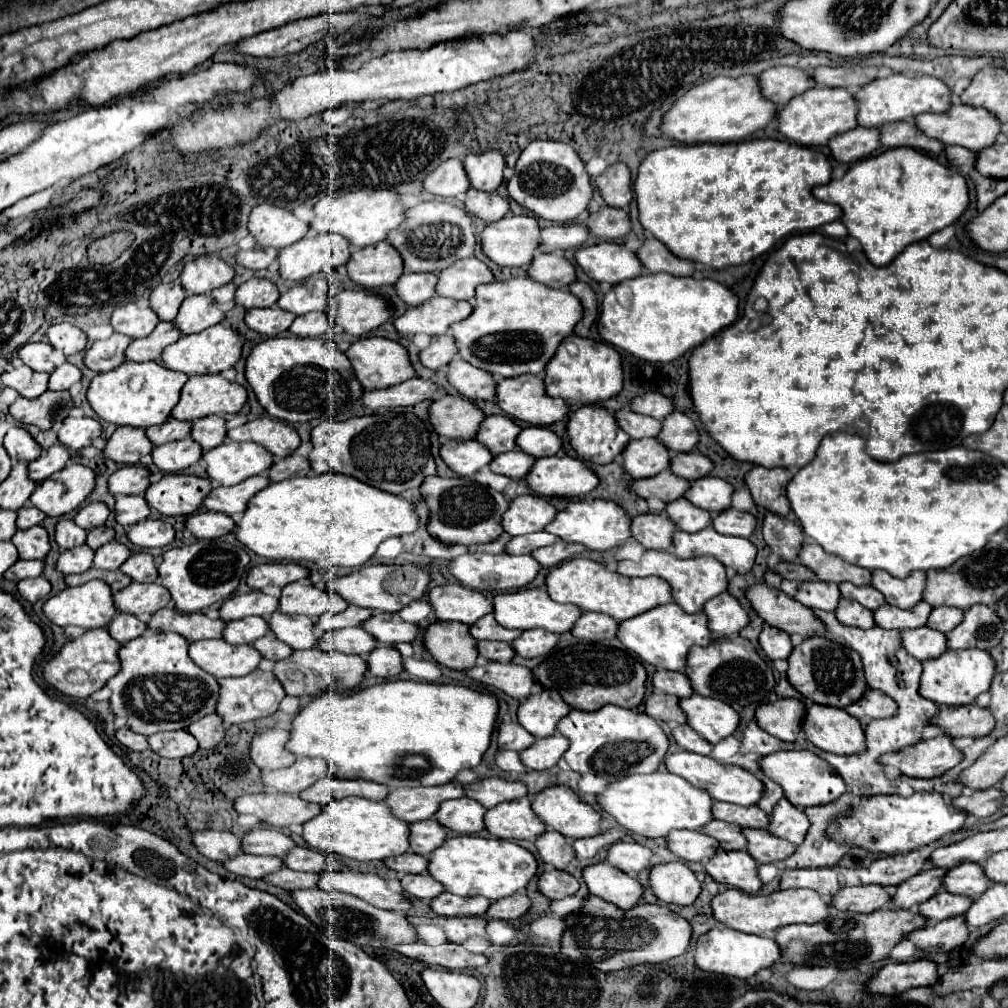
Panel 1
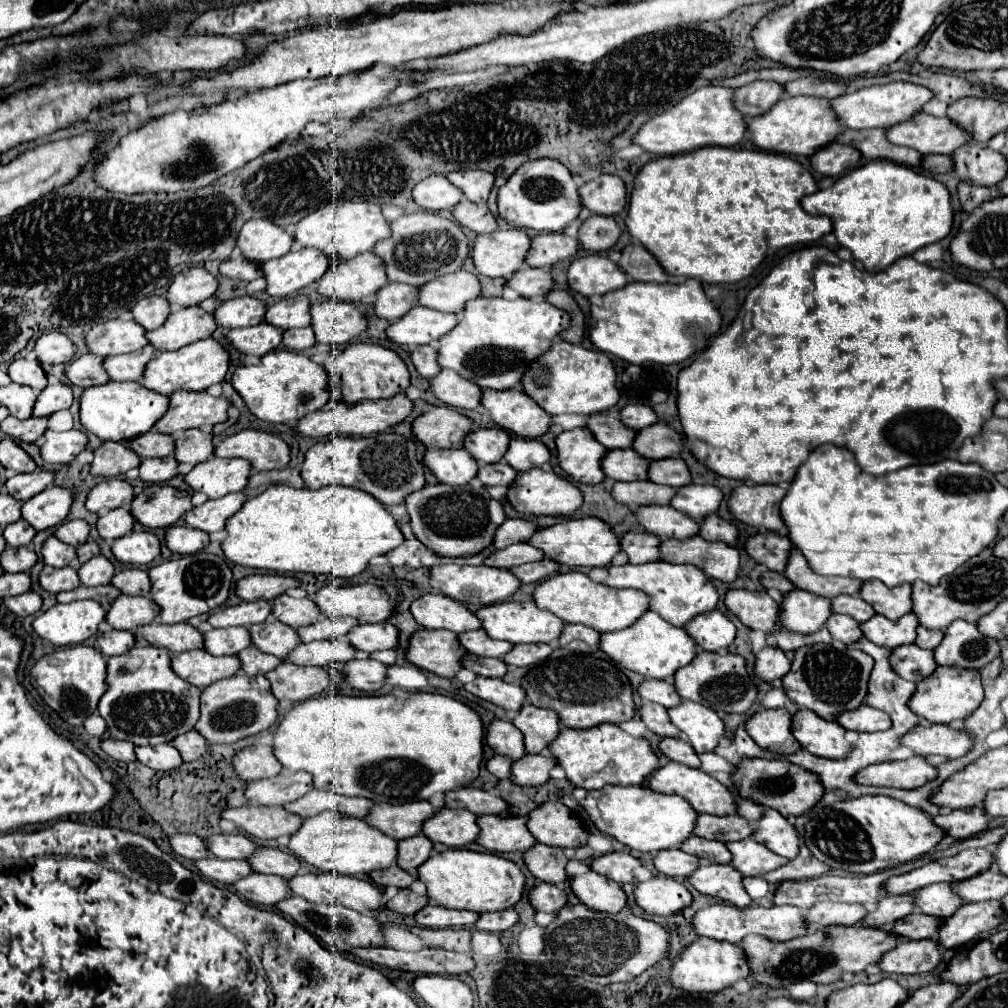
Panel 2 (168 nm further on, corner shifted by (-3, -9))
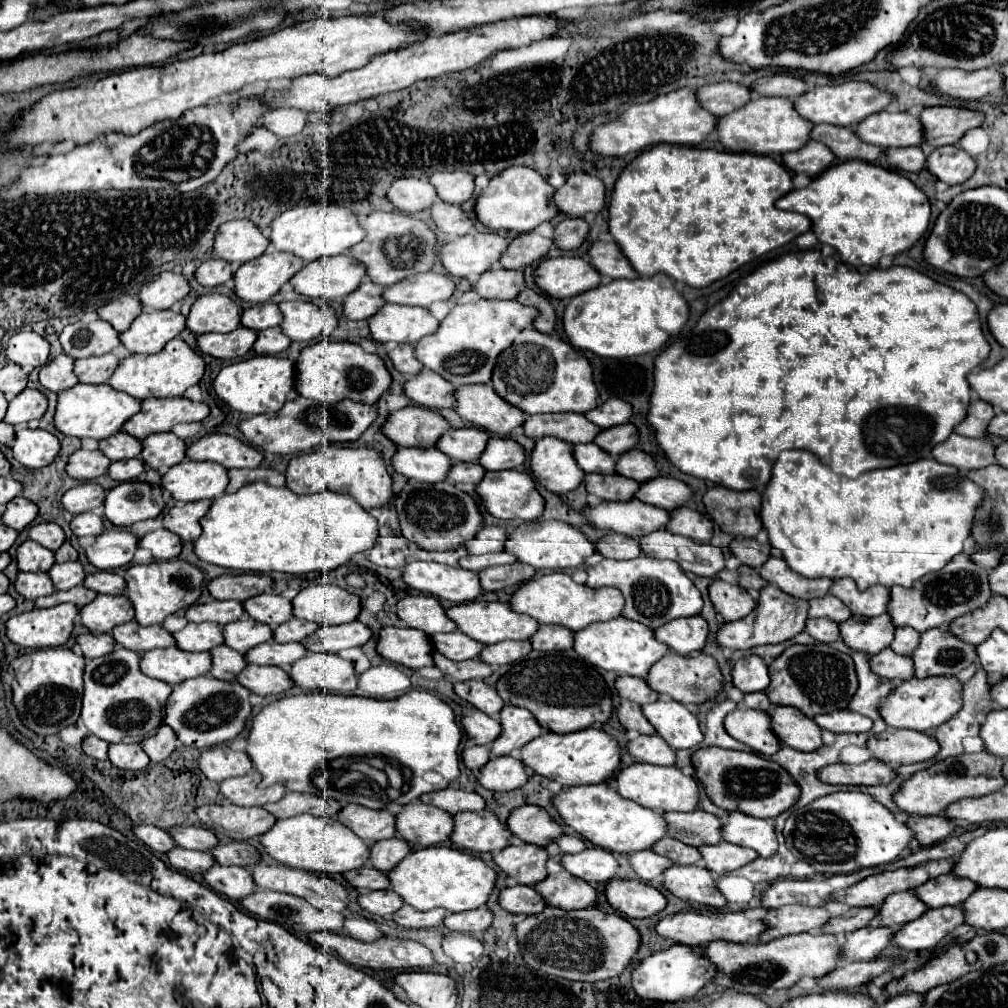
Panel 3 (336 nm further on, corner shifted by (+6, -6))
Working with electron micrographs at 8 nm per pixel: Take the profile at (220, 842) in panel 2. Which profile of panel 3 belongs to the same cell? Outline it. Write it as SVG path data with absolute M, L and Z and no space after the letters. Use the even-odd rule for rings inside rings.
M175 825L165 829L169 837L173 837L175 845L185 847L185 849L199 849L199 851L209 851L213 849L219 841L211 829L205 827L185 827L185 825Z

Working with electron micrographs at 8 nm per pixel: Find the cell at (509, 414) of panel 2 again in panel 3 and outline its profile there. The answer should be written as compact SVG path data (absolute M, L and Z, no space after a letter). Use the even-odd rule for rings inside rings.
M463 385L455 389L455 411L463 421L499 437L505 437L525 421L525 413L507 405L491 385Z

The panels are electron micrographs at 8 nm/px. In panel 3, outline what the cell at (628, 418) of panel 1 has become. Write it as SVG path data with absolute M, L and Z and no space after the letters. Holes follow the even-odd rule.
M545 413L529 415L523 423L525 435L531 439L557 437L567 443L591 443L601 431L581 413Z

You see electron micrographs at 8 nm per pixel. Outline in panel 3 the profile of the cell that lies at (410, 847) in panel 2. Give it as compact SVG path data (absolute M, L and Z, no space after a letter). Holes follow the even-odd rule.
M399 837L377 841L377 843L371 845L369 863L375 869L379 869L381 873L389 873L409 851L411 851L409 845L403 839L399 839Z

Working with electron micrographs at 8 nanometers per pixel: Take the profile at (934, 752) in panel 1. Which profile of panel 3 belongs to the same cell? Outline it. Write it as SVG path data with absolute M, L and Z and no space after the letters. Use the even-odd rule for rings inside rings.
M871 759L859 765L827 765L819 769L819 779L829 785L883 785L895 777L893 767Z

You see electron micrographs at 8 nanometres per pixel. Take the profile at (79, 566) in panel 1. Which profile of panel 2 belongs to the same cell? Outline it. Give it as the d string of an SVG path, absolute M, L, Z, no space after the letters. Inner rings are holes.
M44 566L44 570L40 572L40 584L44 590L58 594L62 590L76 590L80 586L80 576L78 570L72 566L64 566L64 568Z

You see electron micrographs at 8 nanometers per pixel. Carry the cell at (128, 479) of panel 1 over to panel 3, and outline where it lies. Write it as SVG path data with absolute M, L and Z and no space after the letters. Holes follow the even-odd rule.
M89 481L89 483L79 483L73 489L69 489L67 493L63 493L61 505L71 515L79 515L79 513L87 513L95 507L101 507L103 497L105 497L103 487Z

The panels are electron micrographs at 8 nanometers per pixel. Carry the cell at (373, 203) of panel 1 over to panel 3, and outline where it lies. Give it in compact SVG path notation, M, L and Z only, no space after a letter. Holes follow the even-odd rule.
M305 205L305 207L293 207L283 211L279 217L271 221L271 235L269 243L277 251L293 253L295 257L303 259L305 263L315 261L319 257L329 255L341 255L359 241L363 241L365 231L357 223L357 217L345 209L343 205Z

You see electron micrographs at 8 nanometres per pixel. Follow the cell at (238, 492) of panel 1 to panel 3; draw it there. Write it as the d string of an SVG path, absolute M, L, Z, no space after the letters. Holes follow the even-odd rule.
M199 501L199 503L183 503L175 505L163 515L163 527L171 533L175 533L183 543L195 541L201 533L199 519L203 513L207 513L211 501Z

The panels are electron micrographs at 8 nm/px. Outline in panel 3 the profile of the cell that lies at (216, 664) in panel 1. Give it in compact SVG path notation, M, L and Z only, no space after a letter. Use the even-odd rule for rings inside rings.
M175 647L151 649L147 653L141 653L139 665L143 673L147 673L147 677L157 677L159 681L177 685L185 679L209 673L211 655L209 653L189 653L189 651L181 651Z

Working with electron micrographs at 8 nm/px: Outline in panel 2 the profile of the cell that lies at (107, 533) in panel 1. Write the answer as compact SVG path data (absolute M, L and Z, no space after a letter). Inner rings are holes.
M88 540L88 542L84 542L82 546L78 546L78 560L80 560L80 564L88 562L90 558L94 558L94 556L98 556L98 554L100 554L100 546L98 546L98 542L94 542L94 540Z

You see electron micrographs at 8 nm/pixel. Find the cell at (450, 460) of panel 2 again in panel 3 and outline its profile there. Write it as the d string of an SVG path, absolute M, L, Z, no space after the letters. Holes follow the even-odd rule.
M397 447L395 455L391 457L391 465L395 473L407 479L437 483L447 477L447 471L451 469L451 459L435 447Z

